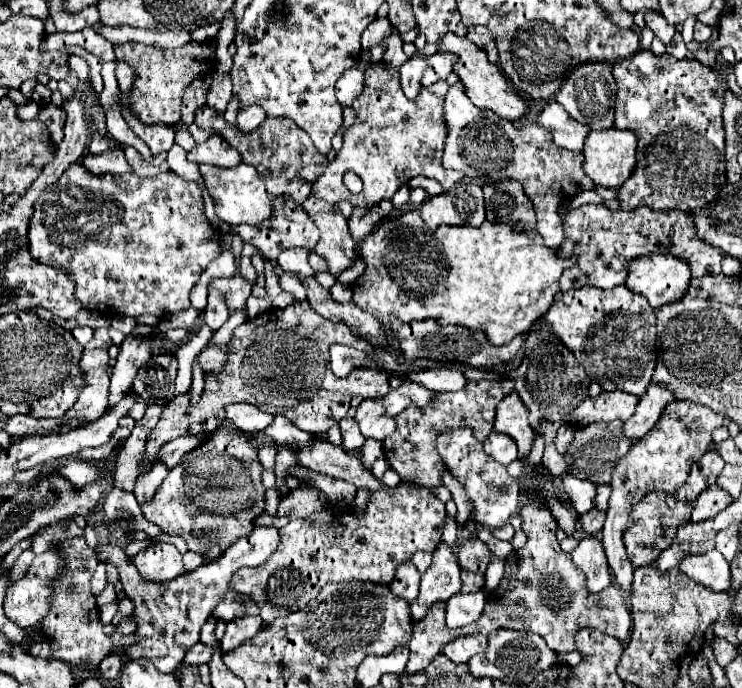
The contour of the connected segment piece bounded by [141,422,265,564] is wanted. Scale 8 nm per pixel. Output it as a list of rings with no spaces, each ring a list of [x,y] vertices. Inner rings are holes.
[[[223,422],[221,428],[215,428],[209,434],[203,434],[205,440],[181,464],[177,464],[173,470],[169,470],[169,476],[163,480],[155,496],[147,502],[143,502],[141,510],[143,516],[157,524],[165,534],[171,536],[181,536],[187,542],[187,548],[197,552],[203,562],[207,564],[209,560],[221,556],[229,544],[239,540],[241,536],[249,536],[253,530],[253,520],[257,518],[257,492],[265,492],[263,486],[257,486],[261,480],[261,462],[257,460],[257,448],[249,444],[249,434],[241,432],[239,428],[233,428],[233,424]]]

